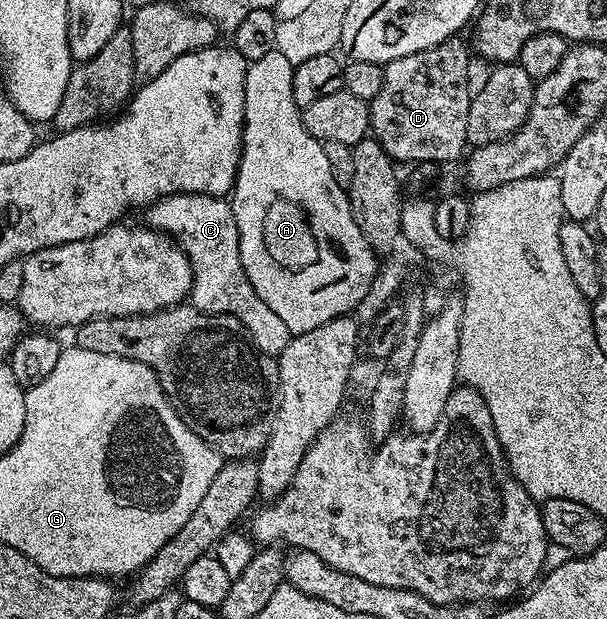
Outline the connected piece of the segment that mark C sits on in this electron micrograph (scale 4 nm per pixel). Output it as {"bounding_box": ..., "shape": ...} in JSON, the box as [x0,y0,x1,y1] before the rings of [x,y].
{"bounding_box":[145,192,292,354],"shape":[[[178,192],[175,196],[163,196],[161,200],[155,200],[145,212],[145,223],[149,227],[188,249],[196,273],[192,289],[194,307],[201,312],[226,312],[229,316],[240,318],[250,329],[258,348],[271,354],[283,352],[292,339],[292,329],[260,299],[246,277],[240,225],[231,201],[203,192]]]}

